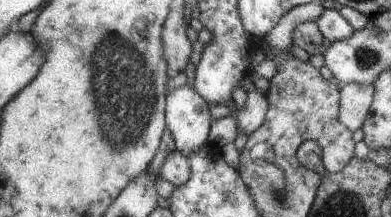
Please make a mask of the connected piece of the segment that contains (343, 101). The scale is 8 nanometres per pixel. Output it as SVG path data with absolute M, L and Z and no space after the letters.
M348 83L340 88L340 112L338 120L348 128L361 128L366 111L372 102L373 85Z

